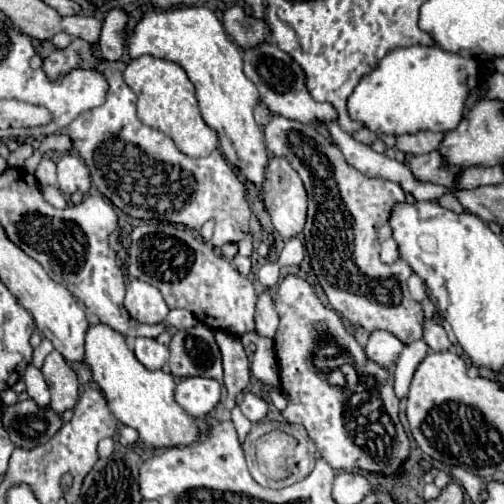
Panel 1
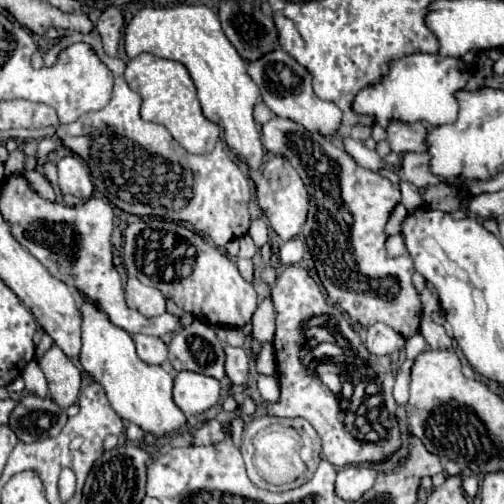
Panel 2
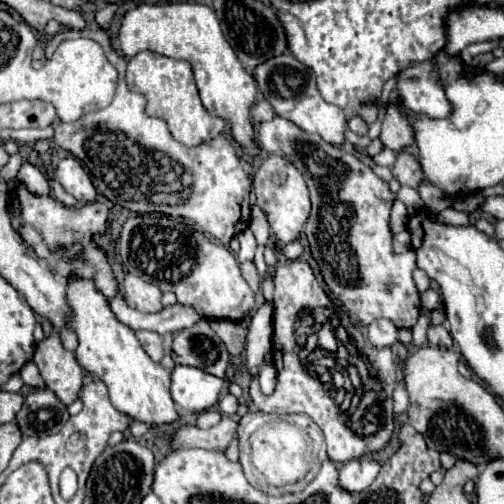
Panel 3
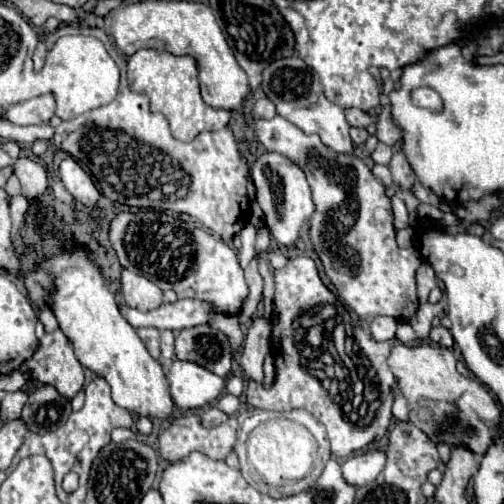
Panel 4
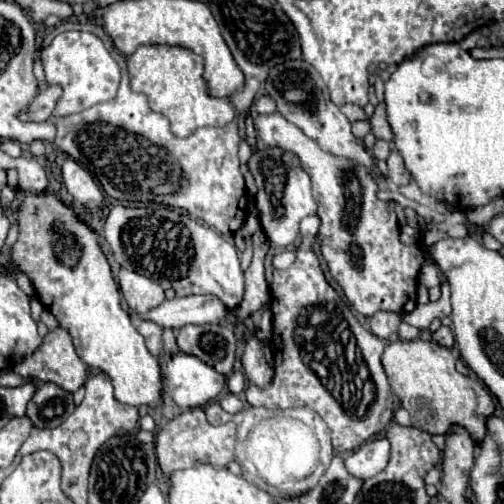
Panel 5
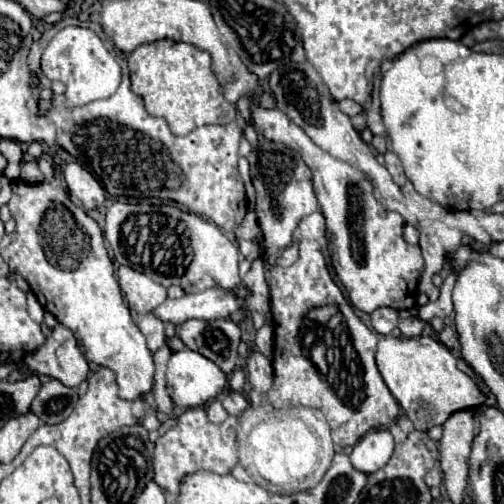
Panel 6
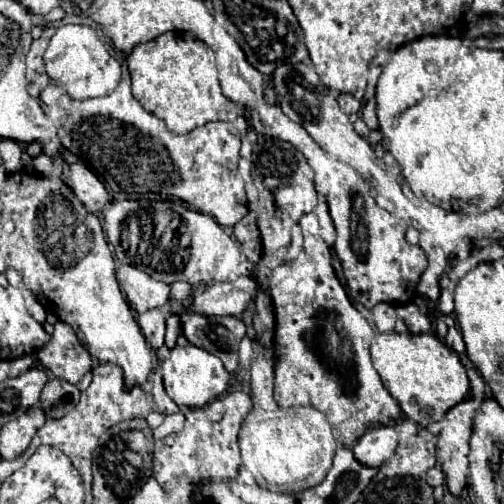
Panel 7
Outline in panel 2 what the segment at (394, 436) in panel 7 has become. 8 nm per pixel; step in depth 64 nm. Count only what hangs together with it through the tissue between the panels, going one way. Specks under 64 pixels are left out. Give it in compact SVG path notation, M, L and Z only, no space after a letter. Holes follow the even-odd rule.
M350 464L338 472L336 492L344 500L358 500L376 480L376 470L368 464Z

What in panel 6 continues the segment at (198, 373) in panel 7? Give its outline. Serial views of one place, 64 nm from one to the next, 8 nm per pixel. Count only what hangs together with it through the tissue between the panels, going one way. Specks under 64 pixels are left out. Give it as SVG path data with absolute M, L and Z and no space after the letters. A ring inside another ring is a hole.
M188 348L172 352L166 368L166 390L168 396L174 400L180 408L196 408L204 406L208 400L218 398L228 384L228 376L220 370L220 366L206 356L200 356L200 352L192 352Z

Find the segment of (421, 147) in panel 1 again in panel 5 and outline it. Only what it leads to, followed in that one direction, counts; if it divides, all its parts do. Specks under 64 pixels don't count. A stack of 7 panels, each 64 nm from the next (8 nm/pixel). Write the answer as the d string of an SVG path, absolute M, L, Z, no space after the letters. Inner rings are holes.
M378 104L374 108L374 114L370 116L370 126L372 126L372 132L376 138L382 138L382 140L392 140L392 130L386 122L386 110L384 110L384 104Z

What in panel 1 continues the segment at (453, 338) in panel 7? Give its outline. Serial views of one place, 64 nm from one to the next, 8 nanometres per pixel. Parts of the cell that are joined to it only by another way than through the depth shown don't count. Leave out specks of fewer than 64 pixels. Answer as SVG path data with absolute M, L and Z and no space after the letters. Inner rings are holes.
M426 320L424 322L424 342L430 346L430 350L440 352L440 350L450 350L452 344L444 332L444 328L440 324L436 324L434 320Z

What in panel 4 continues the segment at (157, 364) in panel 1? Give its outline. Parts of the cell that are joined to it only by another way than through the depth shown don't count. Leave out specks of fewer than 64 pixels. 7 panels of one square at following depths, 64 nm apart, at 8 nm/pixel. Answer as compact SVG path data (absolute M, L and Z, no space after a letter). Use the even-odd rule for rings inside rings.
M138 328L136 332L142 338L142 342L146 344L152 358L158 360L160 358L160 330L158 328Z

